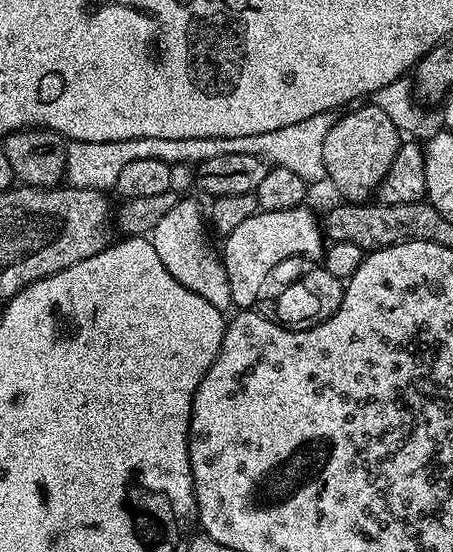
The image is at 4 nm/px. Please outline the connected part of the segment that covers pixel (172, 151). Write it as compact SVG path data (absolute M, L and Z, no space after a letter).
M334 112L318 113L309 119L299 119L292 126L278 128L277 131L262 132L258 135L210 137L209 139L153 139L141 137L128 141L109 143L85 143L73 141L67 145L67 172L65 181L73 189L114 190L117 174L133 163L133 159L160 159L167 164L189 162L198 165L216 155L245 154L257 155L269 165L289 169L301 177L305 184L323 183L327 178L324 163L325 136L335 126Z

